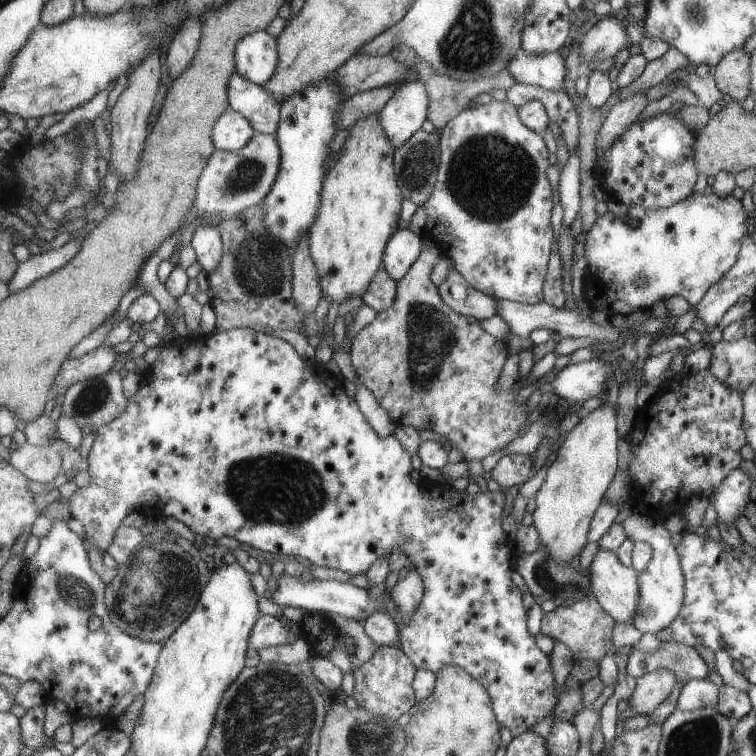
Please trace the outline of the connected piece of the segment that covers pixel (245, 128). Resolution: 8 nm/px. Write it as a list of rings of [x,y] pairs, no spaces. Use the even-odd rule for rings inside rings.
[[[227,108],[226,112],[215,121],[210,137],[213,139],[215,149],[234,151],[245,145],[254,133],[247,118],[239,111]]]

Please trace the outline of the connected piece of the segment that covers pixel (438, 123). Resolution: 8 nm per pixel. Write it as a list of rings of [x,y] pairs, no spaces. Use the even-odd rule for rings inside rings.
[[[505,69],[488,77],[479,77],[468,81],[456,81],[445,75],[429,75],[423,79],[428,96],[426,119],[436,131],[442,129],[451,118],[468,108],[471,100],[493,88],[507,90],[514,82]]]

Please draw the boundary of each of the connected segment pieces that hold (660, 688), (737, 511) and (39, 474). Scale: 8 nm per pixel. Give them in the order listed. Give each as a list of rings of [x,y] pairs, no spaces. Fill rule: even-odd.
[[[655,669],[636,680],[630,692],[628,708],[635,714],[650,715],[669,696],[673,684],[677,683],[674,674],[665,669]]]
[[[734,470],[719,483],[719,486],[707,493],[708,502],[715,507],[717,523],[731,524],[735,522],[735,518],[743,515],[745,504],[749,502],[749,482],[749,478],[742,471]]]
[[[28,442],[9,453],[9,462],[23,471],[30,480],[50,483],[61,473],[61,455],[58,449]]]

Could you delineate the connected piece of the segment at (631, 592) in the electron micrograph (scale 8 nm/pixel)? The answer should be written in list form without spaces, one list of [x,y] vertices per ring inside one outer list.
[[[598,549],[590,562],[589,568],[590,594],[616,621],[624,624],[637,610],[638,604],[638,575],[635,569],[623,566],[614,551]]]

